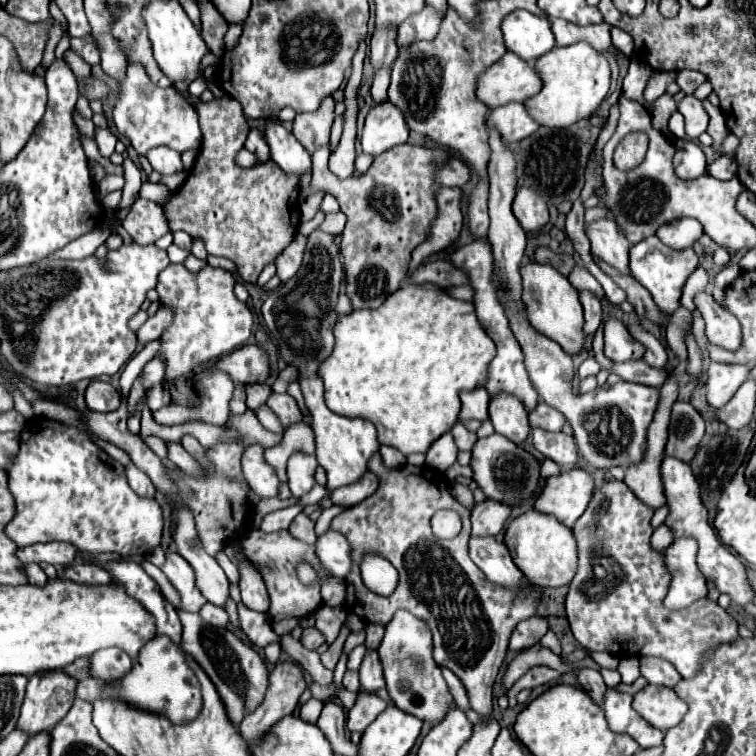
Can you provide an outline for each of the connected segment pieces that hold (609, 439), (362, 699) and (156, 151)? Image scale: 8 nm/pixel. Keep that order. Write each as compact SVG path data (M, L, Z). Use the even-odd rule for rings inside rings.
M510 317L510 325L516 339L520 339L530 381L548 405L552 405L554 409L564 413L564 417L568 417L574 431L574 439L578 443L578 451L588 461L588 465L594 465L598 469L610 469L614 465L626 467L634 463L634 459L640 459L640 447L646 439L646 429L652 423L652 415L658 405L658 389L618 381L612 387L598 387L592 393L574 395L574 367L570 355L564 353L562 347L552 339L540 335L532 325L528 325L526 319Z
M358 693L358 699L354 703L354 707L348 711L348 719L346 719L346 727L350 731L358 731L364 733L364 729L386 709L386 701L382 701L376 695L368 695L368 693Z
M160 145L160 147L154 147L146 153L150 165L154 171L158 171L160 175L170 175L170 173L178 173L182 171L182 161L180 161L180 153L166 147L166 145Z

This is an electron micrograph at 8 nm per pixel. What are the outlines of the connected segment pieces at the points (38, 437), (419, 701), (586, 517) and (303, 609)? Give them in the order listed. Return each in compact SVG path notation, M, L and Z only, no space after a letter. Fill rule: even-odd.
M46 417L28 421L20 435L16 465L10 467L8 475L18 511L4 531L18 547L70 541L90 553L138 557L160 545L164 519L158 501L134 493L126 483L122 465L74 427Z
M398 611L398 615L394 615L394 619L386 625L378 655L384 667L388 695L394 705L432 725L446 719L452 709L454 697L448 691L440 667L432 659L432 635L426 623L422 623L422 619L410 615L408 611Z
M610 481L596 491L590 507L572 529L578 541L578 573L572 579L570 591L566 595L566 617L576 641L584 649L608 651L616 657L656 655L670 661L684 679L690 679L698 675L700 663L704 663L708 649L728 639L730 643L738 639L738 623L718 603L708 599L700 599L686 611L672 613L662 607L662 599L670 583L670 573L666 571L664 555L658 555L650 549L650 535L654 531L650 527L652 513L654 511L642 505L622 481Z
M248 531L246 537L242 537L242 545L246 547L246 551L250 551L250 559L258 559L258 563L270 563L270 567L274 567L274 575L266 575L264 583L268 587L268 595L270 595L270 619L272 621L282 621L288 617L308 617L312 615L320 603L320 589L318 585L302 585L296 577L296 563L298 561L308 561L316 571L318 571L318 563L314 563L314 547L306 547L306 543L298 543L298 539L294 539L288 531L274 531L274 533L262 533L262 531Z

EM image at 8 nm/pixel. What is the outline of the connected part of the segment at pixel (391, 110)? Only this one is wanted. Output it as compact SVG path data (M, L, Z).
M392 103L376 105L368 111L364 131L362 131L362 151L370 157L378 157L380 153L406 143L408 127L402 119L402 113Z

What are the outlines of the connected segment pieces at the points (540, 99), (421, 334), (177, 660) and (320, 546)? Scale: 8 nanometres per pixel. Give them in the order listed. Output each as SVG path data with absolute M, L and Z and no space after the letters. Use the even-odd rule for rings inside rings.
M588 43L554 47L546 55L542 55L534 63L534 67L540 73L544 87L538 95L526 99L524 105L526 111L530 111L530 115L538 119L540 125L546 127L568 127L580 119L588 119L592 113L596 113L596 109L600 107L600 103L610 91L610 83L612 83L610 63L606 55L598 53Z
M406 281L382 307L352 311L340 317L334 325L334 337L334 351L318 369L326 389L326 405L346 417L374 423L378 443L398 449L404 457L426 453L438 437L452 429L460 413L458 393L478 387L494 357L494 343L478 327L472 303L452 299L440 287L412 285Z
M166 637L152 639L142 647L138 661L134 663L134 671L122 679L122 695L126 695L130 703L138 703L138 707L150 707L150 711L166 713L172 723L188 723L202 709L200 683L186 667L182 651L178 651L178 647L174 647Z
M328 529L316 541L316 557L320 559L320 567L332 577L344 579L346 571L350 571L350 545L336 531Z

